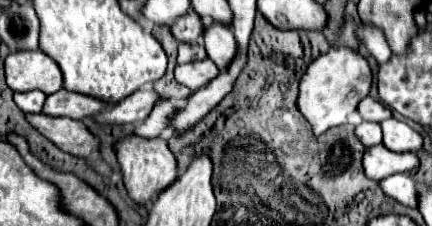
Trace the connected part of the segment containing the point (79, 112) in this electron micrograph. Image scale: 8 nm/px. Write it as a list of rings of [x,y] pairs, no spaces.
[[[58,90],[56,94],[50,94],[44,102],[42,114],[52,116],[52,118],[72,118],[72,120],[82,120],[86,116],[96,116],[100,110],[104,110],[108,104],[100,102],[92,96],[84,96],[78,92],[68,92],[68,90]]]

